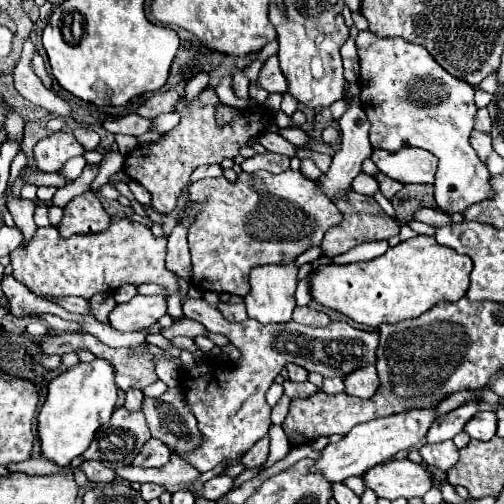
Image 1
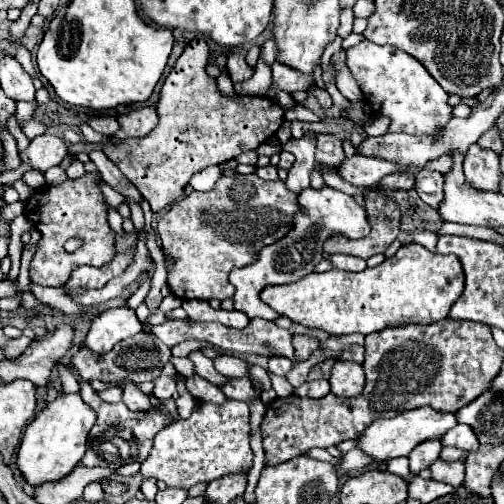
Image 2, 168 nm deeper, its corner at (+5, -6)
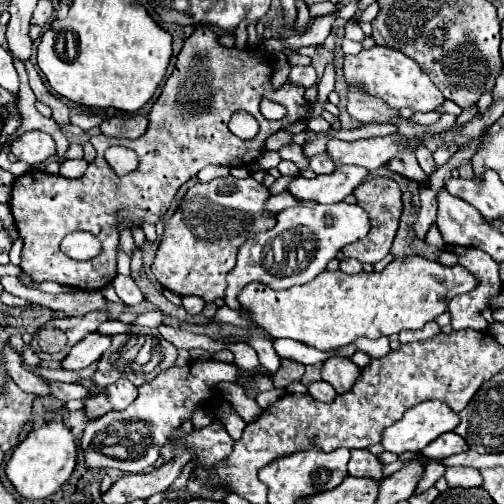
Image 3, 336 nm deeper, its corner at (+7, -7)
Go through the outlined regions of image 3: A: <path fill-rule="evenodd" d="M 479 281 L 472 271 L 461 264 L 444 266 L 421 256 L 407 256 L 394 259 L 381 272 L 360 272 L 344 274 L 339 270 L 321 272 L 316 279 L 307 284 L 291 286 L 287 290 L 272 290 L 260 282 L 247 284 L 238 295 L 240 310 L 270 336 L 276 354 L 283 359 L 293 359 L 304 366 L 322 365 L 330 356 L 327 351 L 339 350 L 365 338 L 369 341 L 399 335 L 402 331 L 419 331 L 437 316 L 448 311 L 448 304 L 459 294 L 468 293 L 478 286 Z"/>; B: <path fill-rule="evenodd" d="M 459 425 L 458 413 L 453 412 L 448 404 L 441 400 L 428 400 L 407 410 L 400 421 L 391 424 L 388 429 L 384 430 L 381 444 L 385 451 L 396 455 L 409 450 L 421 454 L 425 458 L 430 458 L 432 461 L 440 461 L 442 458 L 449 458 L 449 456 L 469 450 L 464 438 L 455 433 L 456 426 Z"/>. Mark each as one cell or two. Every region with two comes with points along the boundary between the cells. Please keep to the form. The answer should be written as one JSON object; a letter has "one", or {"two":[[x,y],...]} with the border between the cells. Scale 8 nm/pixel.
{"A":{"two":[[274,338],[287,337],[295,339],[326,353]]},"B":{"two":[[454,431],[446,431],[438,435],[420,453]]}}

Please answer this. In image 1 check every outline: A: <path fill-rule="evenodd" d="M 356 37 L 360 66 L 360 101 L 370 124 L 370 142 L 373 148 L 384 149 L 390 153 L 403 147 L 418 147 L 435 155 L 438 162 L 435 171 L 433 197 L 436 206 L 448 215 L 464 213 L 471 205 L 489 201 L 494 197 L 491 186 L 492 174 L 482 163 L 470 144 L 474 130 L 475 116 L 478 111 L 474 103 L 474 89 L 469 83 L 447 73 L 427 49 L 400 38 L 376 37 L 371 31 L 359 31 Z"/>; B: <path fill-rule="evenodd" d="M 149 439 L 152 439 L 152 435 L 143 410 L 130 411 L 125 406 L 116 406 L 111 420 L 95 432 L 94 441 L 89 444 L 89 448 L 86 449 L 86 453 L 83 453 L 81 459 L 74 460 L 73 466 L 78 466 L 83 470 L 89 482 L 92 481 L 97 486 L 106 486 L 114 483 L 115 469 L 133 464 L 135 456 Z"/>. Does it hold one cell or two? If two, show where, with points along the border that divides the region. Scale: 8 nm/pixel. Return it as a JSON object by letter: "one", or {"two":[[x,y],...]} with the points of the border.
{"A":"one","B":{"two":[[81,459],[99,460],[105,466],[114,470]]}}

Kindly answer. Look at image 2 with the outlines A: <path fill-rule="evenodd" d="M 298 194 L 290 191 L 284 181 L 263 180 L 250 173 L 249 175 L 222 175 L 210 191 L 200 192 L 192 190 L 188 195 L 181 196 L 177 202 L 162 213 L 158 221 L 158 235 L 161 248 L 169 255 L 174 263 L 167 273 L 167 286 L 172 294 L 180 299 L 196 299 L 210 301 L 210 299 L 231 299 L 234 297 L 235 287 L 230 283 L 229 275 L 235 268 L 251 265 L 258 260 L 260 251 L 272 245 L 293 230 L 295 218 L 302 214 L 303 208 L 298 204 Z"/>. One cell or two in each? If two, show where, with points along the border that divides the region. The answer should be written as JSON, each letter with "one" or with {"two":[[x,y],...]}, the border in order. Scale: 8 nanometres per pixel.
{"A":"one"}

